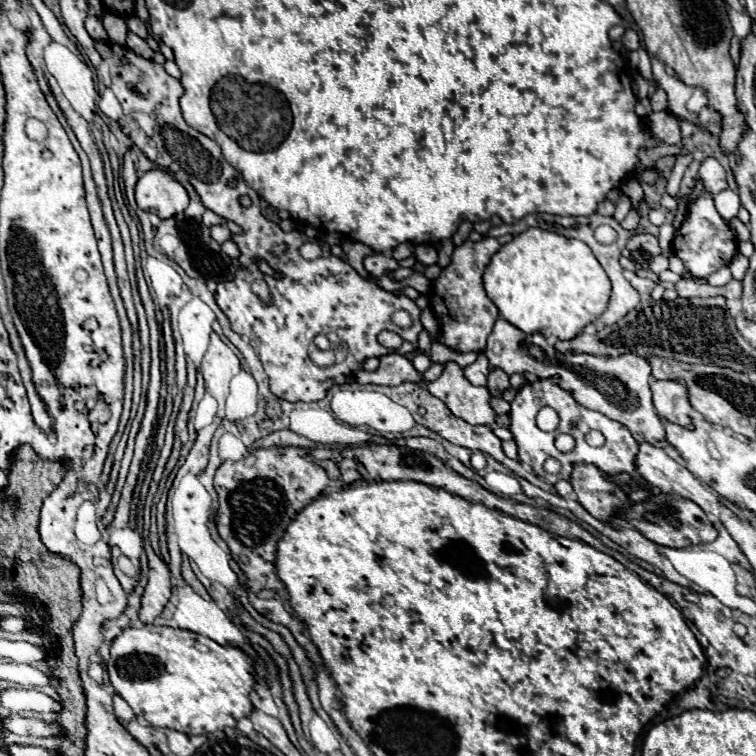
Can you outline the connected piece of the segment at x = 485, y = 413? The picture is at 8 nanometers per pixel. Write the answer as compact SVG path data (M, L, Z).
M446 363L444 365L444 371L442 375L436 379L436 381L430 381L430 383L424 383L424 387L434 395L438 397L440 401L446 403L446 407L460 419L464 419L466 423L470 425L494 425L496 421L496 413L494 409L490 407L490 393L486 387L476 387L472 385L466 377L464 377L464 371L462 367L458 367L456 363Z

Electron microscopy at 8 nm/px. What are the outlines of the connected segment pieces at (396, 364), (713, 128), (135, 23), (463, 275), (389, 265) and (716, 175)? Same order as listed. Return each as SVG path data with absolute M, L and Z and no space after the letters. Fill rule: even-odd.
M390 353L380 357L380 367L376 371L360 371L360 375L356 375L356 381L364 385L366 383L399 385L406 381L422 383L422 377L406 357L398 357L398 353Z
M704 107L704 109L700 111L698 119L700 119L700 125L702 125L704 131L708 131L708 133L712 133L712 135L720 135L720 115L716 115L716 111Z
M138 17L126 19L126 23L128 23L128 29L130 29L132 33L136 33L136 35L142 37L142 39L148 39L148 29L146 29L146 25L144 25Z
M484 237L480 241L464 241L454 249L450 263L432 281L432 291L428 299L440 323L438 343L450 347L456 353L482 353L486 347L486 337L492 333L492 327L500 317L496 305L488 299L482 287L482 273L490 263L490 257L498 251L498 247L500 243L494 237Z
M372 253L364 259L364 267L374 277L382 277L382 275L392 275L398 269L398 261L384 253Z
M704 161L700 165L700 179L704 181L704 187L708 187L710 193L718 193L726 189L726 175L718 161Z

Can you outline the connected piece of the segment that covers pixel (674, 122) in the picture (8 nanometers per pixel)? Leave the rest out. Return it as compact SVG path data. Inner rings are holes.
M660 111L660 113L652 113L648 117L648 125L652 129L652 133L664 141L664 143L674 143L672 139L676 139L676 143L682 139L680 135L680 123L676 117L672 117L672 113L668 111Z

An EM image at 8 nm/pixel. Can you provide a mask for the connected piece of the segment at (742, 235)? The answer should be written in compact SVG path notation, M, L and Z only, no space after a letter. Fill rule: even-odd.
M734 218L734 220L730 220L728 222L728 225L730 225L730 228L734 231L734 234L736 235L736 239L739 242L750 240L749 229L738 218Z

